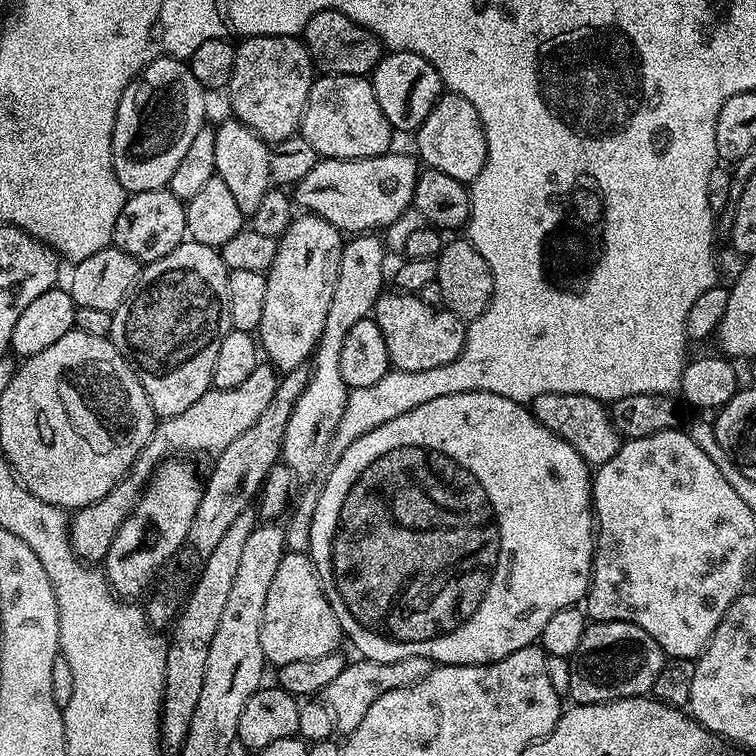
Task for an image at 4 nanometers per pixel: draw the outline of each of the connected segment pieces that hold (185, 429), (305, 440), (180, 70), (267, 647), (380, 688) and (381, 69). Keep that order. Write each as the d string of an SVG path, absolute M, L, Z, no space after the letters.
M267 362L256 365L254 374L242 382L242 386L234 386L230 390L212 388L190 410L182 410L182 414L167 417L159 425L157 431L152 433L147 446L140 452L140 456L132 464L132 470L124 479L119 480L98 502L79 509L71 517L70 535L72 537L72 549L77 556L85 562L103 561L104 555L110 550L110 542L114 542L114 534L126 522L126 518L132 512L137 498L144 490L144 485L152 478L153 472L165 459L166 454L188 454L184 452L211 452L217 454L233 442L234 438L249 430L261 417L262 412L270 406L271 399L275 396L278 381L277 369Z
M353 235L342 250L338 282L334 282L334 298L330 298L330 310L326 310L326 326L310 360L309 381L286 425L282 460L288 471L297 477L314 475L328 456L328 446L332 443L332 435L342 412L346 410L346 398L350 391L346 382L342 382L342 342L346 342L346 334L350 334L354 322L369 319L376 307L376 299L386 288L384 244L376 236L379 235Z
M171 56L147 64L126 86L112 131L112 165L125 193L158 190L167 185L194 134L205 127L204 96L206 89L194 78L187 63Z
M285 551L282 562L278 562L278 571L274 574L274 579L270 581L270 590L266 594L266 610L262 610L262 650L264 651L264 659L269 665L279 666L281 664L289 664L290 662L306 662L310 658L322 658L326 654L337 651L341 646L342 633L340 631L340 623L338 618L334 618L334 610L330 606L330 602L324 593L324 587L320 585L320 579L316 573L316 567L312 564L311 556L303 552Z
M421 656L381 664L363 658L356 658L353 664L352 661L345 663L342 674L338 674L338 678L334 678L334 682L330 682L330 686L326 686L322 693L323 703L328 705L332 715L335 731L350 734L354 730L358 730L362 718L366 718L366 710L370 710L370 706L374 706L374 702L378 702L378 698L382 694L386 694L390 690L398 690L402 686L410 686L414 682L426 678L426 674L430 674L433 667L433 661Z
M388 52L376 61L370 73L374 98L378 98L378 106L382 106L382 114L390 122L397 133L415 133L416 129L426 122L426 114L434 110L438 98L445 91L442 78L426 58L413 52Z

